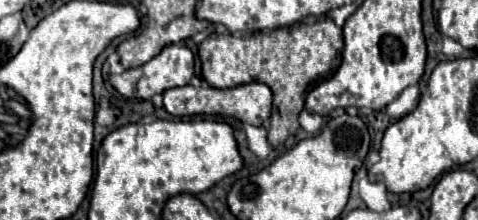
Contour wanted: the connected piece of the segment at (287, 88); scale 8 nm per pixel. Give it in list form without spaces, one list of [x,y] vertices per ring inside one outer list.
[[[329,18],[315,24],[295,24],[291,28],[255,32],[247,36],[211,34],[199,44],[203,78],[213,88],[233,88],[247,82],[263,82],[271,88],[273,101],[268,142],[277,148],[297,132],[297,116],[305,108],[305,98],[313,84],[325,78],[337,52],[343,48],[343,30]]]

